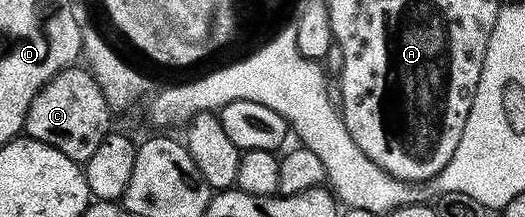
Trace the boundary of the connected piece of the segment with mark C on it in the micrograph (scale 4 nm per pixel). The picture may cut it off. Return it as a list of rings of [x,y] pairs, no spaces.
[[[72,65],[64,71],[58,71],[46,85],[33,97],[33,105],[29,105],[26,134],[45,145],[53,145],[57,153],[65,153],[80,165],[86,165],[89,157],[105,141],[112,130],[111,117],[113,110],[102,95],[97,81],[87,69]]]

